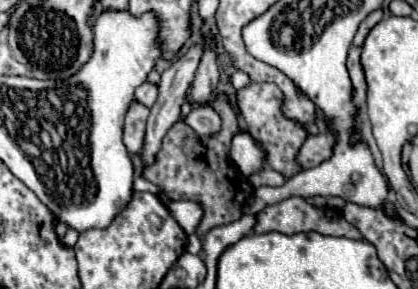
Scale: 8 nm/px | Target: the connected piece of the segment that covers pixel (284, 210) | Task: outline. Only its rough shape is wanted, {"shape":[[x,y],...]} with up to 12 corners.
{"shape":[[286,198],[258,214],[254,232],[320,232],[360,240],[340,210]]}

